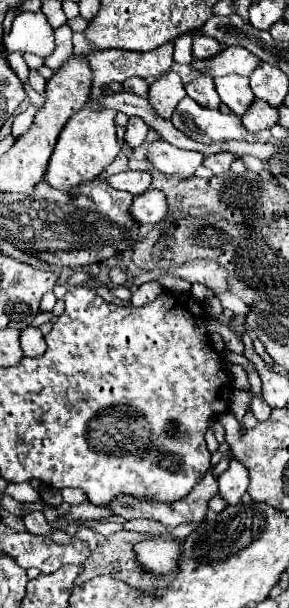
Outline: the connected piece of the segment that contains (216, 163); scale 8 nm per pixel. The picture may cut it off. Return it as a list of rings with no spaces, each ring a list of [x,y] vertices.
[[[217,153],[217,155],[211,155],[203,161],[205,167],[209,167],[215,175],[217,173],[223,173],[223,171],[229,171],[231,163],[235,161],[235,157],[231,157],[231,153]]]

